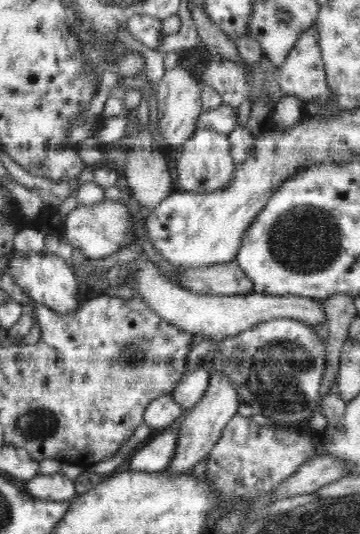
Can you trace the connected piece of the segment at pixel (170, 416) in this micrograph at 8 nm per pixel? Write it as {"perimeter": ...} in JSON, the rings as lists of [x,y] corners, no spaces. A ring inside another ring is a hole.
{"perimeter":[[[172,394],[159,396],[148,404],[144,412],[144,424],[156,431],[177,426],[186,414],[187,409],[176,403]]]}

